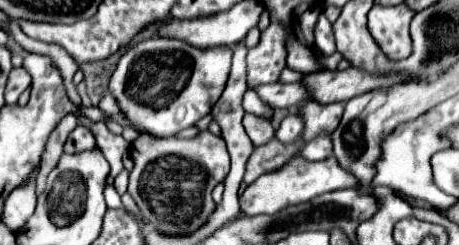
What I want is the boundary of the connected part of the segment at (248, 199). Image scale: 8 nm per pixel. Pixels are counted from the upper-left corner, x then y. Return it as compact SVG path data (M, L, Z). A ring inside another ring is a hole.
M296 155L294 161L288 161L288 165L284 165L284 169L278 169L276 173L266 173L264 177L248 185L246 191L240 195L240 211L244 215L272 215L290 205L304 203L306 199L312 199L320 193L328 193L332 189L350 189L350 187L356 187L356 179L344 173L344 169L336 165L334 157L318 163L308 163L308 161L300 161L300 157Z

